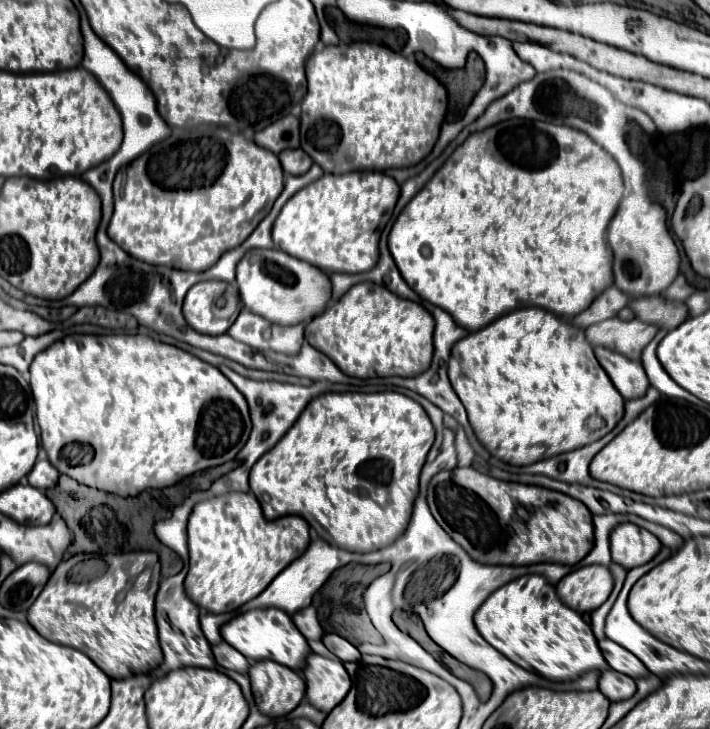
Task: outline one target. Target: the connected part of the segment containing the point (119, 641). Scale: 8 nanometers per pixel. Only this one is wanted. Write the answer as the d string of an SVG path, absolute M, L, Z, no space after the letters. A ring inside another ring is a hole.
M154 552L106 554L106 572L88 582L68 582L68 572L74 564L89 554L77 554L58 564L44 592L28 610L28 622L50 642L72 646L86 652L110 678L124 674L146 674L162 662L158 630L154 622L154 596L160 582L160 562Z

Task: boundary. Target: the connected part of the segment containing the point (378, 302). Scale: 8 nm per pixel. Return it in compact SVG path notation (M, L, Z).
M362 282L352 286L336 304L310 318L306 340L324 352L344 374L356 378L416 376L432 362L434 320L420 304L388 294L382 286Z

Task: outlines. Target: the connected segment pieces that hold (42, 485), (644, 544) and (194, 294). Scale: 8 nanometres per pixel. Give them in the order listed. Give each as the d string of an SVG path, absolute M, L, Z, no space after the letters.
M40 460L34 464L32 472L28 474L28 482L34 486L34 488L40 488L40 490L48 490L48 488L54 488L56 482L58 482L58 470L50 464L50 460Z
M630 522L618 524L610 534L612 560L628 570L650 562L658 554L660 546L660 540L652 532Z
M198 282L186 294L182 312L200 334L224 334L240 312L238 292L228 282Z

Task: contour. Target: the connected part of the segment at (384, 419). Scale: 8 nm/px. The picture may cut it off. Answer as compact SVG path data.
M326 392L322 396L316 396L306 406L306 410L300 414L300 420L296 420L296 424L290 428L290 432L284 434L284 438L254 464L254 468L250 472L250 488L252 488L254 496L258 498L258 502L262 506L262 512L268 520L276 520L276 518L288 516L288 514L296 514L296 516L302 516L318 532L318 536L332 546L340 546L340 548L350 550L350 552L374 552L374 550L380 550L384 546L390 546L406 530L408 520L412 516L414 500L418 496L420 470L426 462L428 450L432 448L432 444L434 444L434 426L432 426L428 414L424 412L424 408L418 402L414 402L412 398L408 398L400 392L376 392L376 394Z

